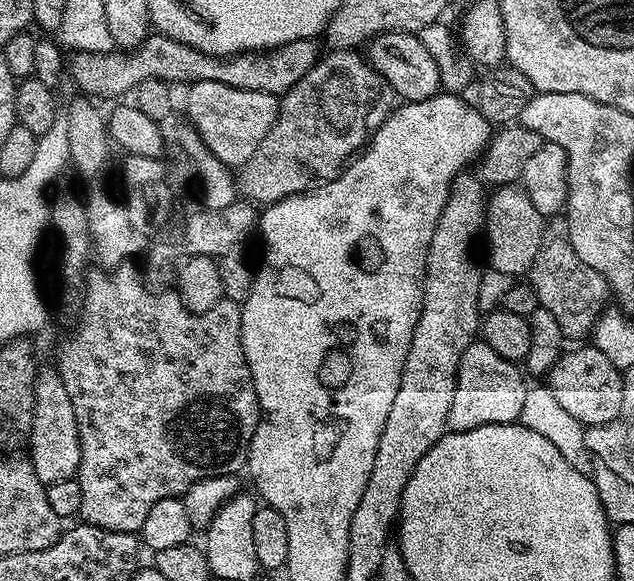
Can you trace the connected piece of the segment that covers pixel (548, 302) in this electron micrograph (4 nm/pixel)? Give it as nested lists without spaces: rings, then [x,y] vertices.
[[[556,217],[545,226],[544,244],[540,246],[534,265],[528,270],[527,282],[536,294],[536,302],[541,307],[550,309],[558,320],[558,329],[562,329],[565,340],[580,339],[593,334],[593,328],[605,310],[604,298],[609,298],[608,282],[590,265],[586,265],[574,253],[574,245],[568,240],[568,221]]]

